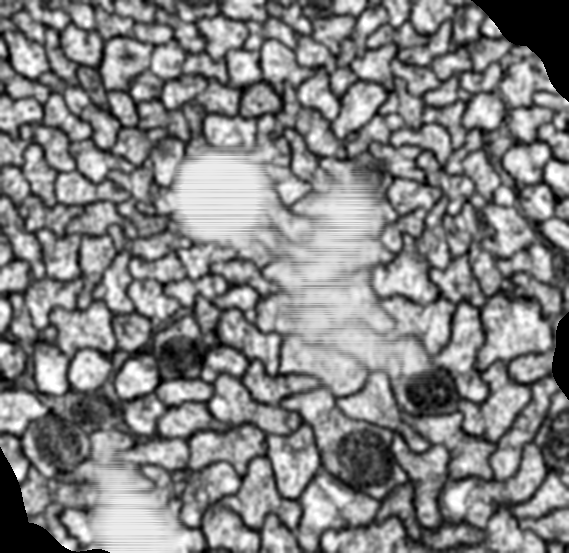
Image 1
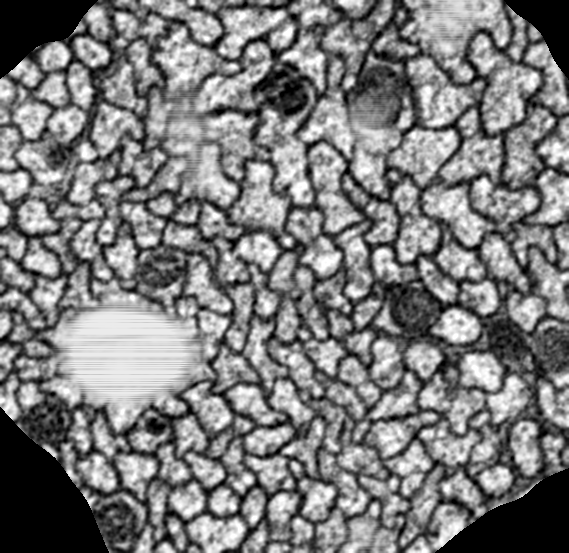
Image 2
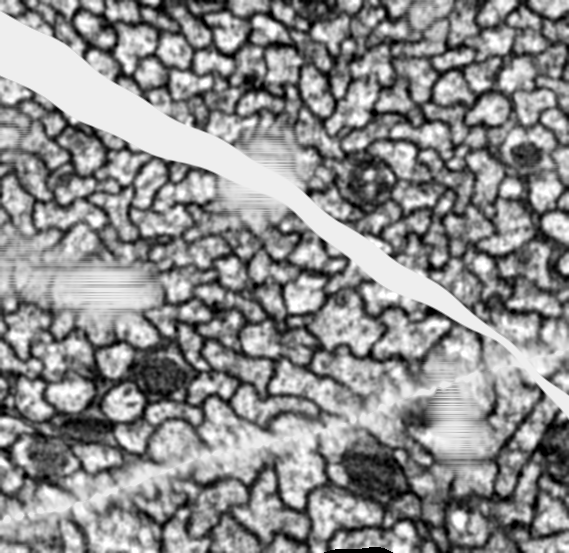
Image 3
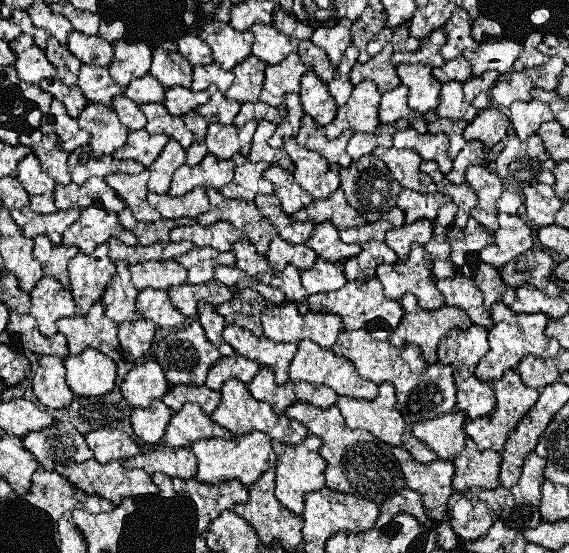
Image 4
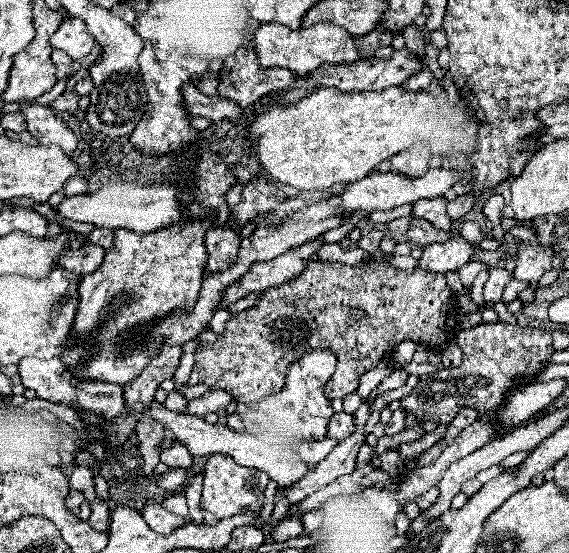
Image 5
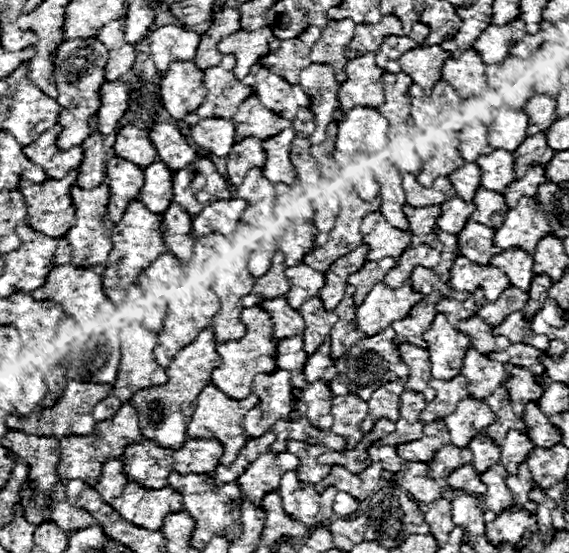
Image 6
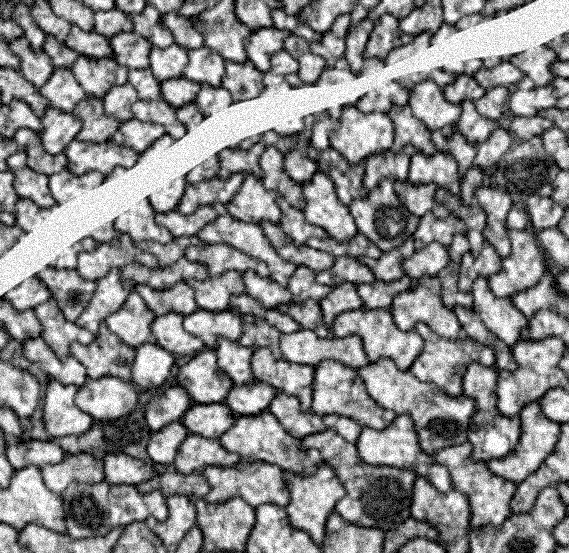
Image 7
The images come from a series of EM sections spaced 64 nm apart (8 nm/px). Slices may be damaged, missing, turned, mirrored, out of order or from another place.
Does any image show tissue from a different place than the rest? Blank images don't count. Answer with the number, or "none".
5

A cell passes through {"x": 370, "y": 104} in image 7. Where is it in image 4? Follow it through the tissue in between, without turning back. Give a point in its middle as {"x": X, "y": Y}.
{"x": 378, "y": 69}

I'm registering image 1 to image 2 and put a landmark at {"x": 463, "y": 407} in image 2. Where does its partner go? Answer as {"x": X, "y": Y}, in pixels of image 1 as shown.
{"x": 71, "y": 335}

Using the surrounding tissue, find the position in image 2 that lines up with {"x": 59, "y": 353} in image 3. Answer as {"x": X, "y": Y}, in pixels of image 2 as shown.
{"x": 450, "y": 404}

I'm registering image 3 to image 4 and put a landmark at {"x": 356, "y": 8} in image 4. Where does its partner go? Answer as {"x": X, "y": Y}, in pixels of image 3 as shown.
{"x": 354, "y": 3}

